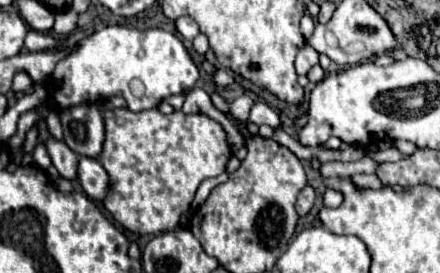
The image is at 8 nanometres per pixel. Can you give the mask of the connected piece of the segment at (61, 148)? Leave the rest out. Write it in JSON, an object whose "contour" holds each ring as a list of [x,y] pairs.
{"contour":[[[49,138],[45,142],[47,152],[51,156],[53,166],[59,170],[59,174],[67,180],[75,180],[75,162],[77,162],[77,154],[73,150],[69,150],[69,146],[61,140]]]}

